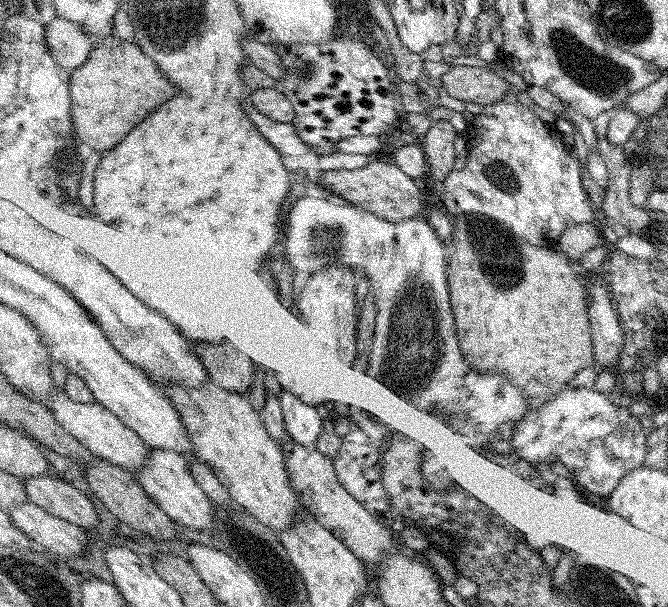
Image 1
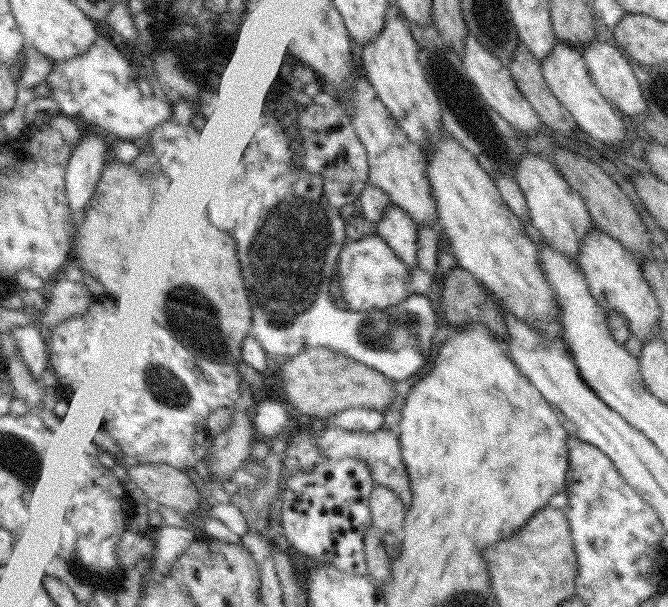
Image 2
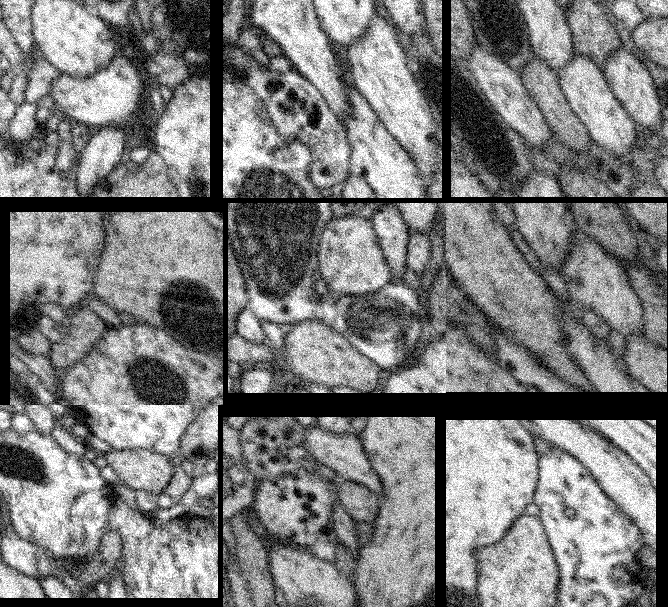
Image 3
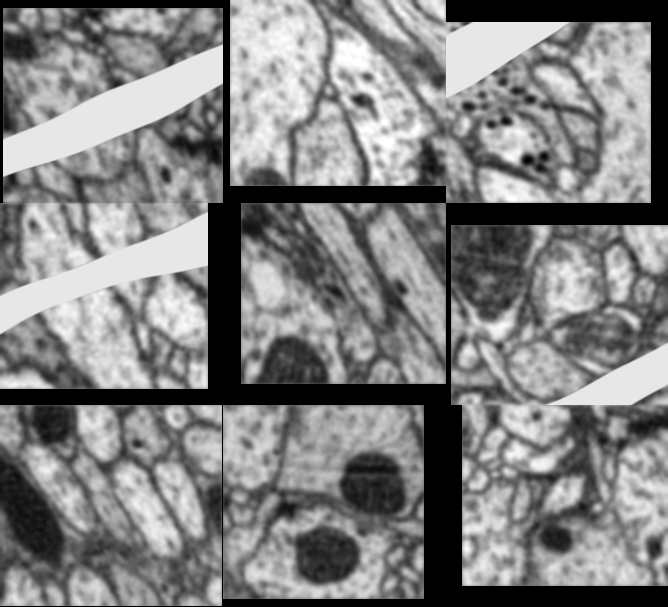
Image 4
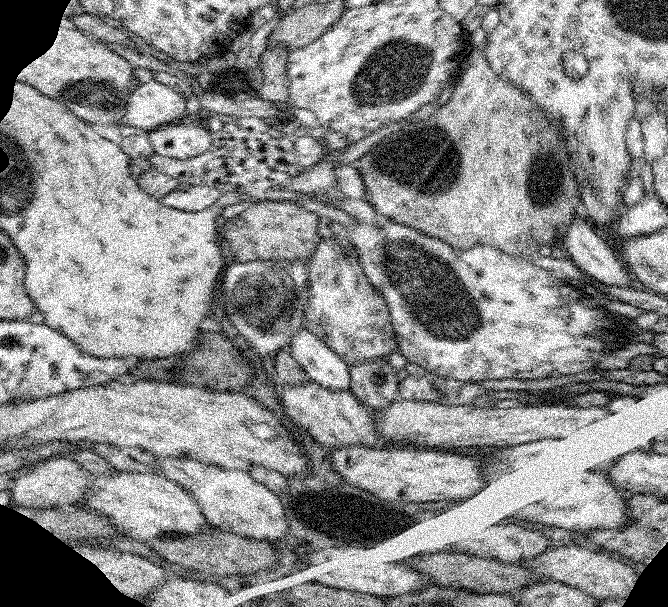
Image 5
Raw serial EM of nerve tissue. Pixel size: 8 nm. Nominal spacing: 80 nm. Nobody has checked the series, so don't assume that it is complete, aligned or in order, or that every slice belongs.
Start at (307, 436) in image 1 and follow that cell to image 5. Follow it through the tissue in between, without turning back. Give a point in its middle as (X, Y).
(318, 363)

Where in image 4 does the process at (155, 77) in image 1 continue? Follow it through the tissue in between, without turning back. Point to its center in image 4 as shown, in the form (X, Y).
(328, 173)

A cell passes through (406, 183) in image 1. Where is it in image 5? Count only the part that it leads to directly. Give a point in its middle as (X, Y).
(276, 229)

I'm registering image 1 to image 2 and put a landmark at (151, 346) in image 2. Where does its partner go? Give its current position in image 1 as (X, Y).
(527, 215)

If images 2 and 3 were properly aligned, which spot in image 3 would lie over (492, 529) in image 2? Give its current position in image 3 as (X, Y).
(470, 529)

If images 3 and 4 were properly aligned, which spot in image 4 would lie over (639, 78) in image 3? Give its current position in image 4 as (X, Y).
(183, 474)

